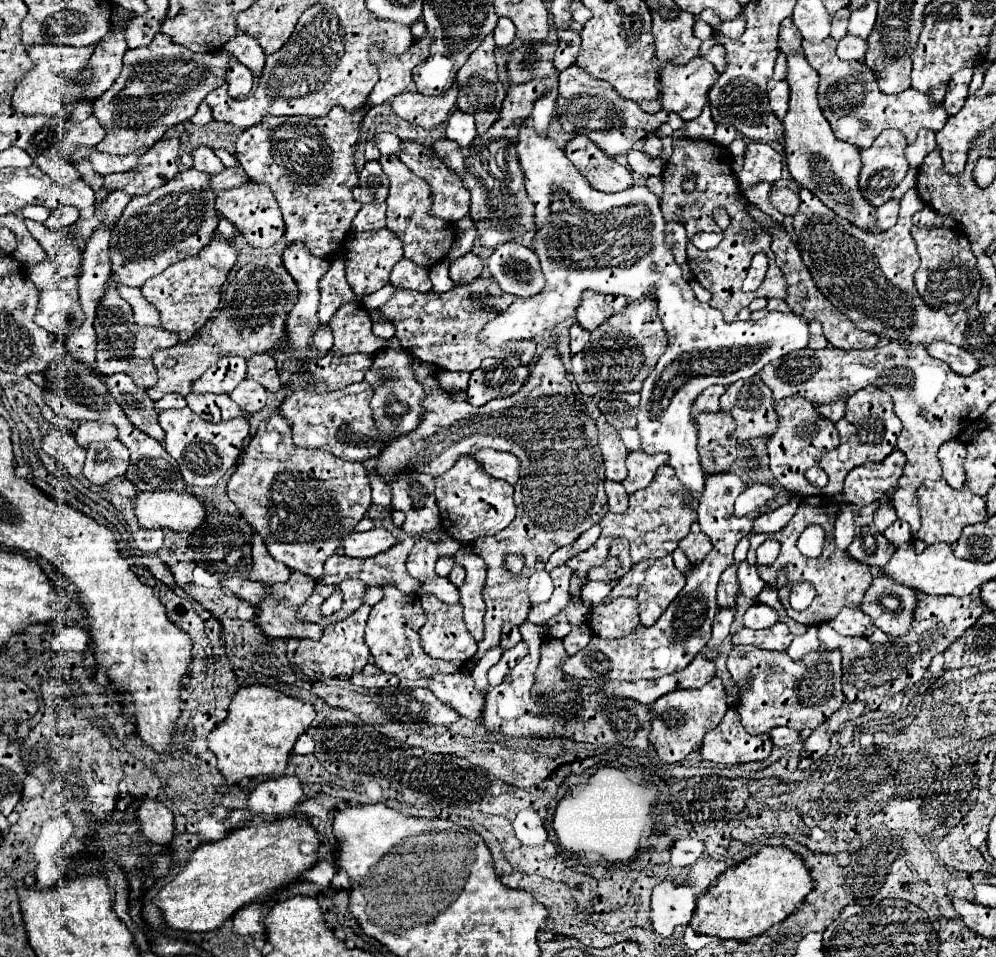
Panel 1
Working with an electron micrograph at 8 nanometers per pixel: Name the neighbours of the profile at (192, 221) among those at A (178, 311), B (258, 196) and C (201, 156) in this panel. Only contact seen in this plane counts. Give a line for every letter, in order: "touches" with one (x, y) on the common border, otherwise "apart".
A: touches (179, 259)
B: touches (215, 206)
C: touches (202, 171)

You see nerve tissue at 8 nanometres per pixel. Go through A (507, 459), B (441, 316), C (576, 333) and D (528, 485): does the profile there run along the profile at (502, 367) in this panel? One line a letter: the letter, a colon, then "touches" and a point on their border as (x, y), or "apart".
A: apart
B: touches (501, 356)
C: apart
D: touches (499, 397)

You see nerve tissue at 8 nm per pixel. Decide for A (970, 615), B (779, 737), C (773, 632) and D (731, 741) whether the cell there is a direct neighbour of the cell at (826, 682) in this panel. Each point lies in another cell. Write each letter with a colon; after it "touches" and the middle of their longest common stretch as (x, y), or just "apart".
A: touches (840, 667)
B: touches (786, 728)
C: touches (760, 647)
D: touches (745, 728)

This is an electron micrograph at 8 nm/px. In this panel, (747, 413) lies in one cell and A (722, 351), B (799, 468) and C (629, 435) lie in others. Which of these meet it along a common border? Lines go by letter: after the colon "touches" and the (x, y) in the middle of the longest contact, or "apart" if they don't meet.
A: touches (742, 378)
B: touches (777, 421)
C: apart

